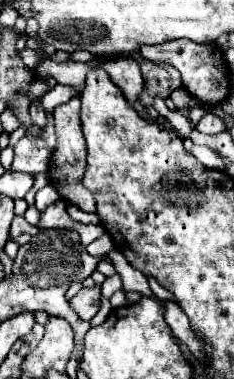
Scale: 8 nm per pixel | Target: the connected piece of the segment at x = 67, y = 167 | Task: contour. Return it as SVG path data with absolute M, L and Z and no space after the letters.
M74 97L68 103L58 105L54 109L54 121L56 121L56 149L52 153L50 169L48 169L50 183L58 189L62 199L68 199L68 203L78 205L82 211L96 211L92 193L82 185L82 175L87 165L87 148L80 127L80 99Z

